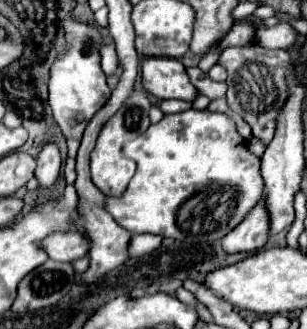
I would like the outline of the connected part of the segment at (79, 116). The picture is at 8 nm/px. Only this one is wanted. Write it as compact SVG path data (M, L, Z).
M66 17L62 21L62 29L64 29L64 51L58 53L58 57L50 65L48 105L68 141L68 157L76 159L84 127L90 121L90 117L102 107L102 103L108 101L110 89L106 85L106 75L100 69L100 49L104 47L100 27L94 27L82 19Z

